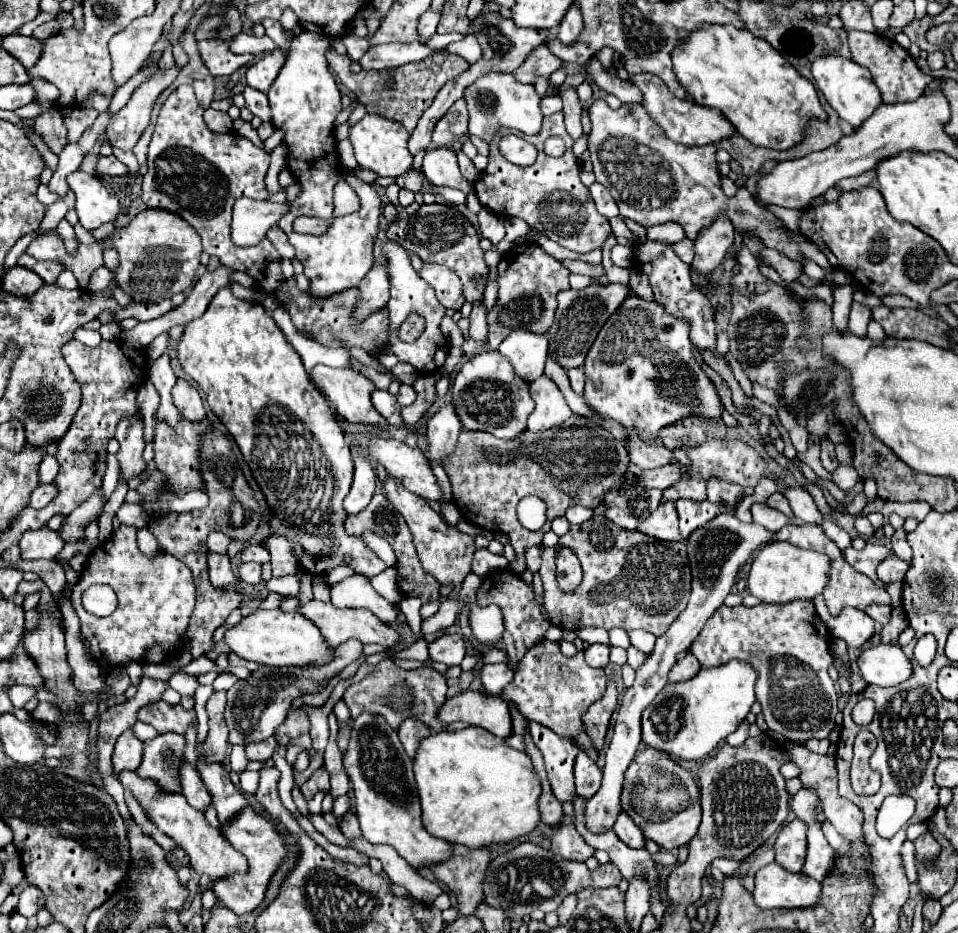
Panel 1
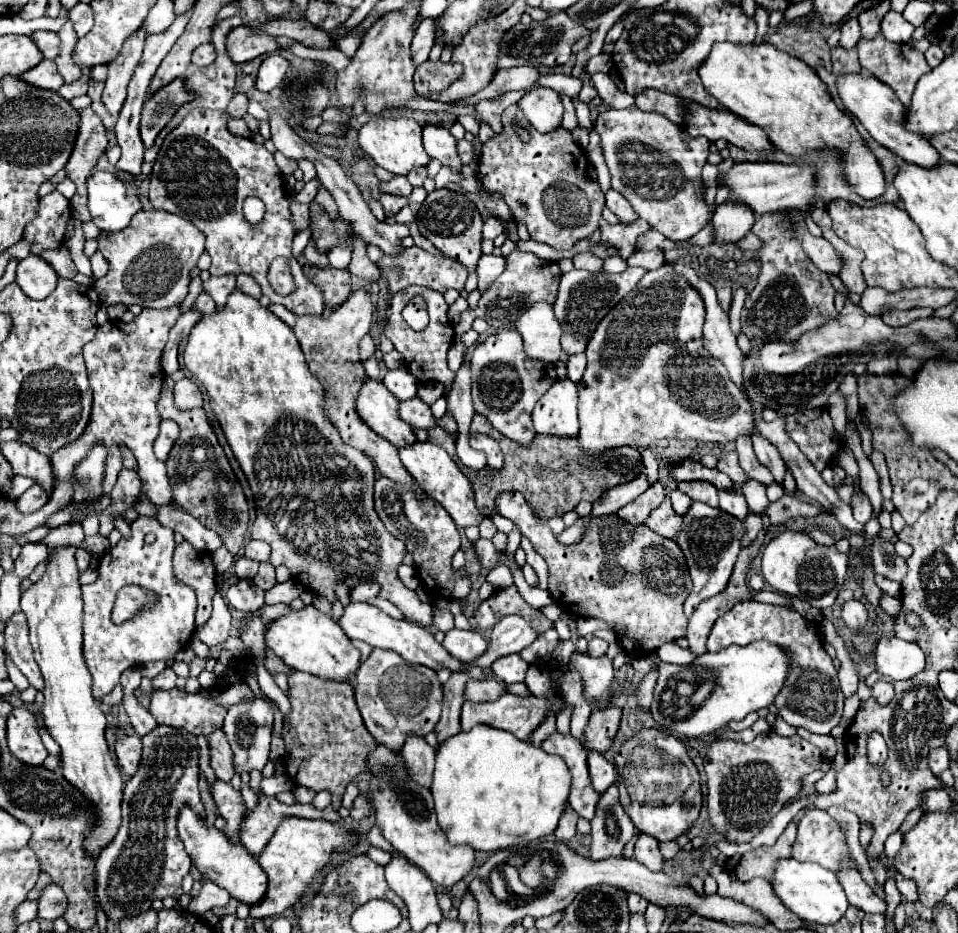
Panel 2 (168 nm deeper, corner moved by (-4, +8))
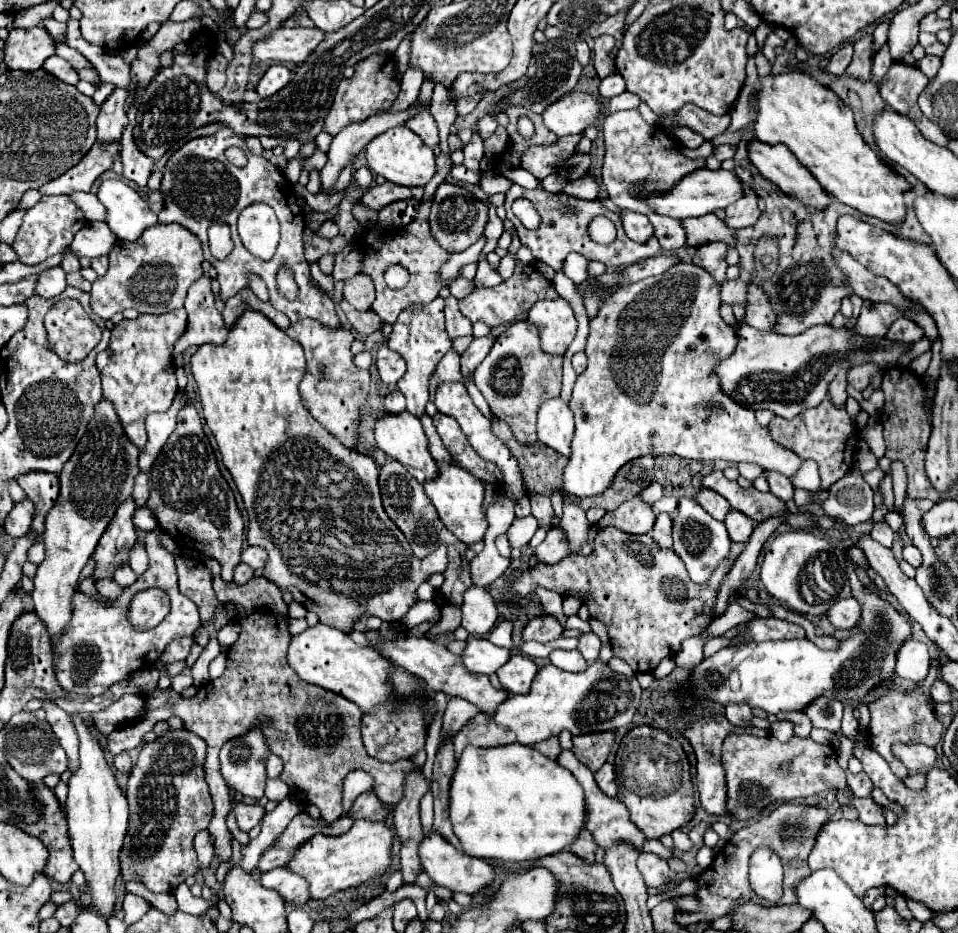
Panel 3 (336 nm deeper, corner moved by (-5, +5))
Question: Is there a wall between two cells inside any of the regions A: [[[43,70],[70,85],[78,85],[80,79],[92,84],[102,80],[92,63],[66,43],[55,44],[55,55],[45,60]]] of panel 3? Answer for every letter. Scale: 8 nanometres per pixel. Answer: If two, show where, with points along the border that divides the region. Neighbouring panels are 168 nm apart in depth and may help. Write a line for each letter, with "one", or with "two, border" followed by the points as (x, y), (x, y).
A: two, border (55, 55), (63, 57), (81, 78)

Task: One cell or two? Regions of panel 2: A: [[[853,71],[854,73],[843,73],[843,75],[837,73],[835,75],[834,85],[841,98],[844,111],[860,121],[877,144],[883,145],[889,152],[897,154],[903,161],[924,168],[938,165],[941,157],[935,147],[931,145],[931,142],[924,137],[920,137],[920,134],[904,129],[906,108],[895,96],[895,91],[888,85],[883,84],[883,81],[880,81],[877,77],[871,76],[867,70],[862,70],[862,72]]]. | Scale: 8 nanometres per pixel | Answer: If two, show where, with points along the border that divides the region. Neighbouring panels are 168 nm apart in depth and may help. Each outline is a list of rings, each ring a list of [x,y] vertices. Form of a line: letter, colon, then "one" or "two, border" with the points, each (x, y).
A: one

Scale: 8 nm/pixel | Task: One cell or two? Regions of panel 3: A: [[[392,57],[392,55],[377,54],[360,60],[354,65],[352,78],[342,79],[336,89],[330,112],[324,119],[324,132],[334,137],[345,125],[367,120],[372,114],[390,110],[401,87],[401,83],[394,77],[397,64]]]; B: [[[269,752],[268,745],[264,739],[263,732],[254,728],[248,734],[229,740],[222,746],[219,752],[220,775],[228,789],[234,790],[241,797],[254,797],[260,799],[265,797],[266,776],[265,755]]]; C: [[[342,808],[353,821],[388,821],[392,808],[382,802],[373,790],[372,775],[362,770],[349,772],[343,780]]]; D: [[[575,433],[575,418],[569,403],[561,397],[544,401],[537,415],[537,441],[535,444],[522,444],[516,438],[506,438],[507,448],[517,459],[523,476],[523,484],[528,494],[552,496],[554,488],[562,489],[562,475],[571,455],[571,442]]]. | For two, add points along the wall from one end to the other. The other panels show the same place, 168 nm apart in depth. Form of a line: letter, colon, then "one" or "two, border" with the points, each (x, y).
A: one
B: one
C: two, border (372, 789), (364, 791), (353, 802), (347, 813)
D: two, border (537, 441), (541, 441), (567, 458)

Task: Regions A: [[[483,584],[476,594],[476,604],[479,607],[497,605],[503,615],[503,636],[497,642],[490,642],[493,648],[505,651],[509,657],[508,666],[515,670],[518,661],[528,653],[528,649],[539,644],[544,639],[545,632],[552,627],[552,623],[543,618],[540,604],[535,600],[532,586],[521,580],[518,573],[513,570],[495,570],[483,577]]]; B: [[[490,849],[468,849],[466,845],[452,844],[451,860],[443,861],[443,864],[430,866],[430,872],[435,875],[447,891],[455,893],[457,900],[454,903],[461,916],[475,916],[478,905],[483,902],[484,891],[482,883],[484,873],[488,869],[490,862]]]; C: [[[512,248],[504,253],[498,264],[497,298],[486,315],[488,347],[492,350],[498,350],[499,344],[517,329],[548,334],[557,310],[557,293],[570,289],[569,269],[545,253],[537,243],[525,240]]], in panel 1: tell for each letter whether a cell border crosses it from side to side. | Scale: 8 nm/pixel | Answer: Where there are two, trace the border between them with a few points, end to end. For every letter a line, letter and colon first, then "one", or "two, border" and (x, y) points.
A: one
B: one
C: one

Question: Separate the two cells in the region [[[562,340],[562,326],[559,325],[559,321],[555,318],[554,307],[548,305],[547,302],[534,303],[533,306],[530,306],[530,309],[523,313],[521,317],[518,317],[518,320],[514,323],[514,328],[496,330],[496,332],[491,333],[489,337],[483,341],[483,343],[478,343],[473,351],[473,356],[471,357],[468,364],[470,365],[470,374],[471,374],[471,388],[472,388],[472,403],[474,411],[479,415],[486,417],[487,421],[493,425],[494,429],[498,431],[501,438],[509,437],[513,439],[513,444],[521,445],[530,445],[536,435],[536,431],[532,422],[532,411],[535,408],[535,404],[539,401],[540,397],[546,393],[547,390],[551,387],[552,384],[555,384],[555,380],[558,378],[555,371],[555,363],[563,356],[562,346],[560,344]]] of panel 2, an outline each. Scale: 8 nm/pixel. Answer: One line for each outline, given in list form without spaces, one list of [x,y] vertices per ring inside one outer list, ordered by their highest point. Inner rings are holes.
[[[547,302],[534,303],[530,309],[523,313],[514,323],[516,332],[520,333],[527,358],[533,361],[540,361],[542,364],[555,364],[563,356],[562,346],[562,326],[555,318],[554,307]]]
[[[515,328],[496,330],[489,337],[478,343],[473,351],[473,356],[468,362],[470,365],[472,403],[474,411],[486,417],[487,421],[498,431],[501,438],[513,439],[513,444],[530,445],[536,435],[532,422],[532,411],[540,397],[546,393],[558,378],[555,364],[542,364],[533,361],[525,354],[523,339]]]

